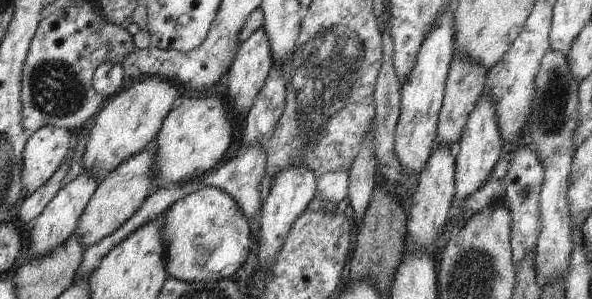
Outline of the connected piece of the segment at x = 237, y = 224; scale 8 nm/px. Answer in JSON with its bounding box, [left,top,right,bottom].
[162,186,252,282]

